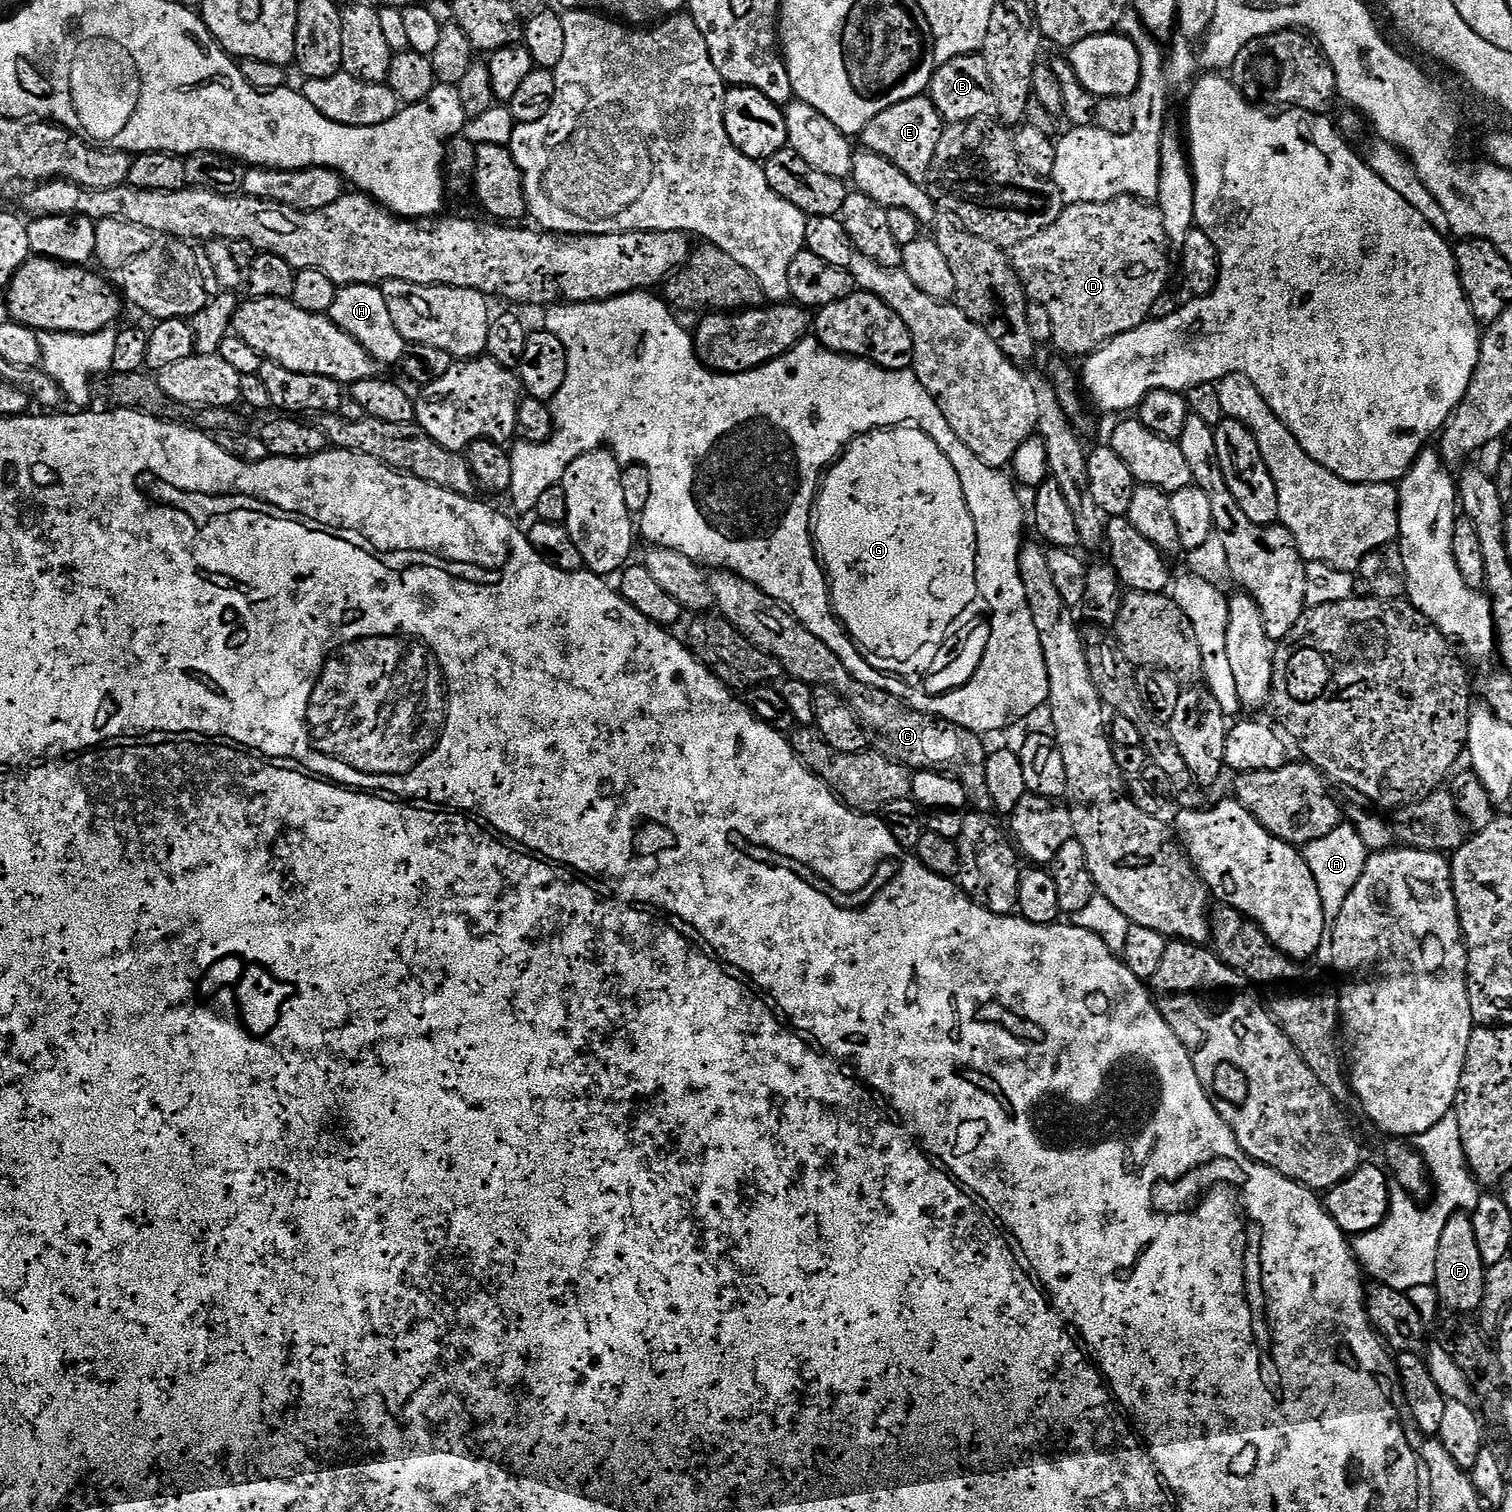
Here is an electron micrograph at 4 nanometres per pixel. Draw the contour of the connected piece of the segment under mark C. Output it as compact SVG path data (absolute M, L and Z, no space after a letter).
M720 570L711 577L712 598L719 615L737 628L751 644L773 656L785 673L798 682L823 686L844 697L864 727L864 735L875 751L888 760L922 772L941 772L958 781L968 792L971 807L985 814L993 811L992 799L986 790L986 762L990 755L979 735L958 725L937 719L927 712L917 712L912 706L880 688L854 679L838 662L834 650L801 624L784 605L767 596L758 586L746 582L735 572Z

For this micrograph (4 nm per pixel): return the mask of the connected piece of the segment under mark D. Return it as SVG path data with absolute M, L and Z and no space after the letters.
M1120 196L1116 200L1104 201L1101 204L1067 205L1058 218L1058 222L1054 222L1054 226L1046 226L1046 230L1034 234L1034 238L1026 238L1026 242L1022 242L1018 247L1011 249L1010 259L1012 261L1012 270L1020 283L1023 284L1027 299L1042 305L1050 314L1050 322L1052 323L1051 347L1053 349L1057 348L1060 352L1065 352L1068 356L1087 358L1092 353L1097 352L1099 348L1103 348L1105 344L1110 343L1114 338L1118 338L1138 326L1148 323L1155 302L1158 301L1161 295L1167 293L1170 288L1168 286L1168 275L1174 272L1174 256L1173 253L1172 256L1168 253L1168 244L1170 244L1170 238L1166 234L1162 214L1155 203L1145 202L1136 199L1134 196Z

